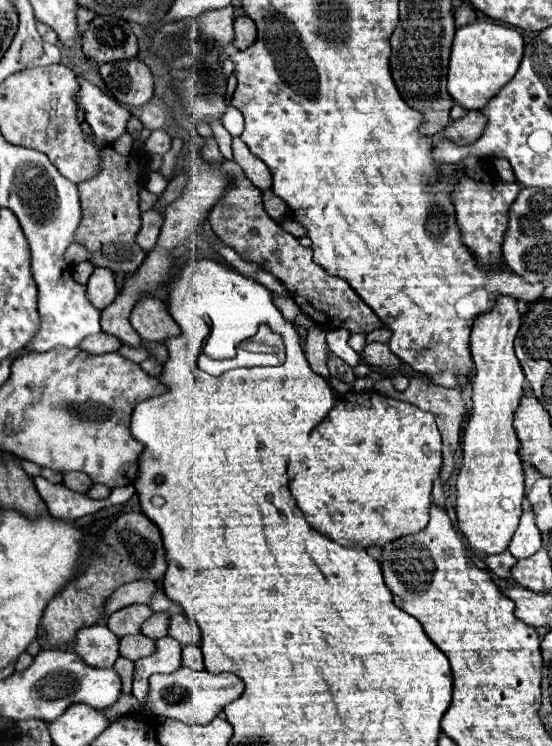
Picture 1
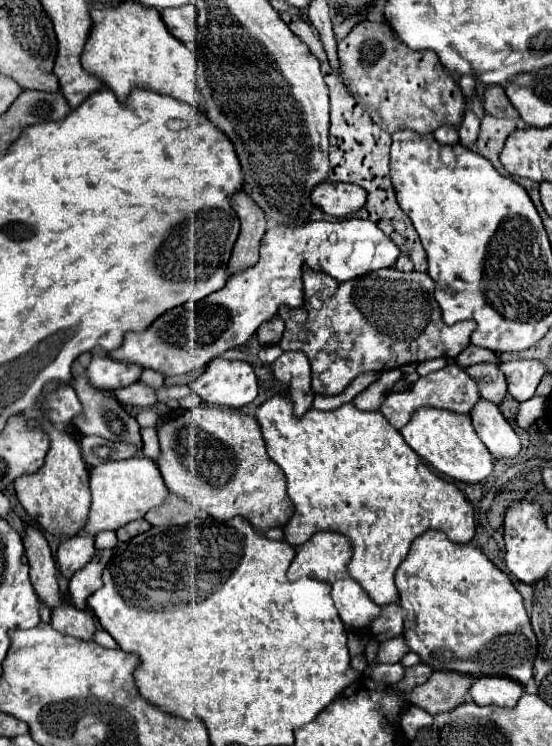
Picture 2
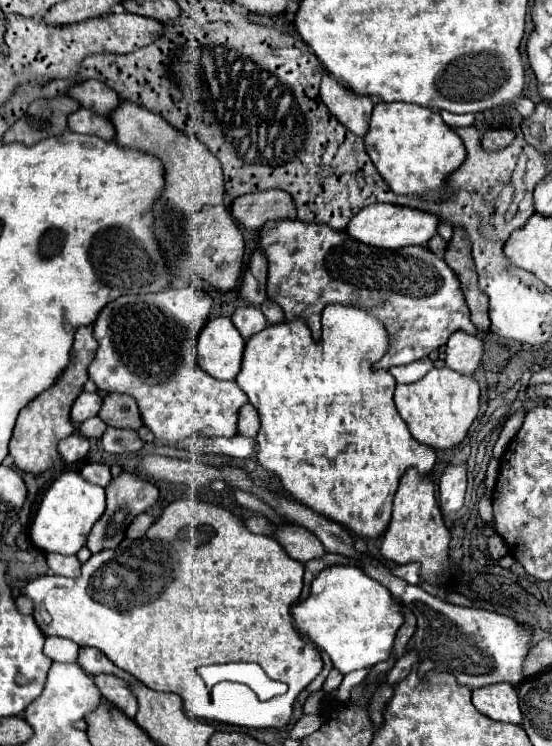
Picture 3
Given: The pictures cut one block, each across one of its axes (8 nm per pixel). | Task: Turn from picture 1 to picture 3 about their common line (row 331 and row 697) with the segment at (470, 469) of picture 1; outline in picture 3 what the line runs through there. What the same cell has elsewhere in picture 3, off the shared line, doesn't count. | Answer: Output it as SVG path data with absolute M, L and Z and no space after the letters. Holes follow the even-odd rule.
M494 684L472 690L472 704L488 718L498 722L520 724L522 712L516 688L510 684Z

